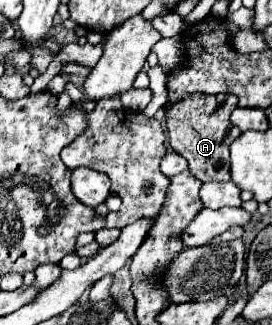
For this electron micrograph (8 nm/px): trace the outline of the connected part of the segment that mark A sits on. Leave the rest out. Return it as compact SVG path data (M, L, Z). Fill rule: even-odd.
M193 93L167 107L165 123L169 129L171 147L189 161L189 171L203 183L207 181L229 181L229 145L241 131L229 121L239 99L231 93L203 95Z

